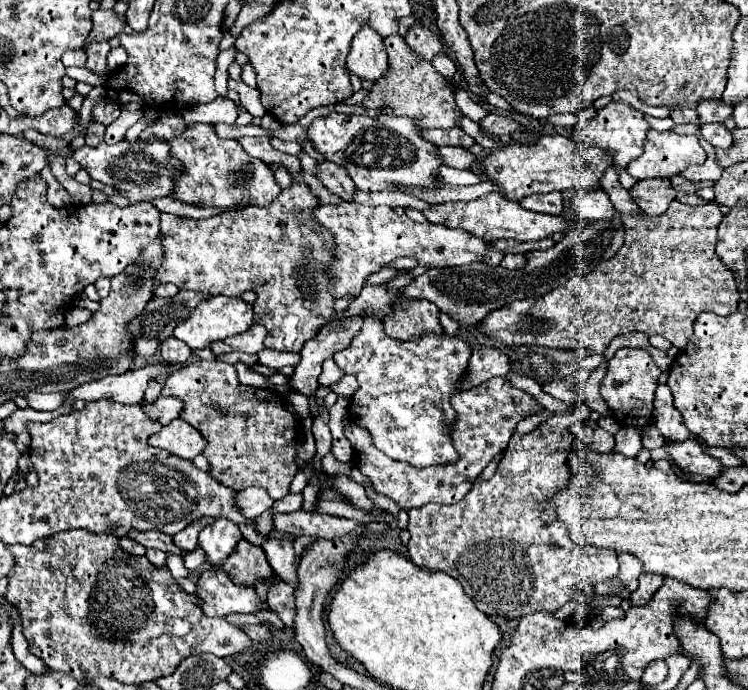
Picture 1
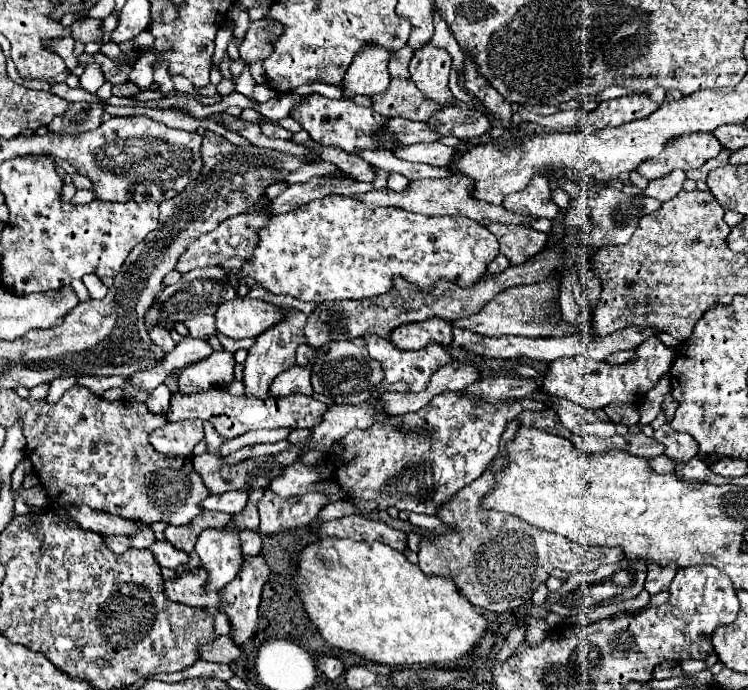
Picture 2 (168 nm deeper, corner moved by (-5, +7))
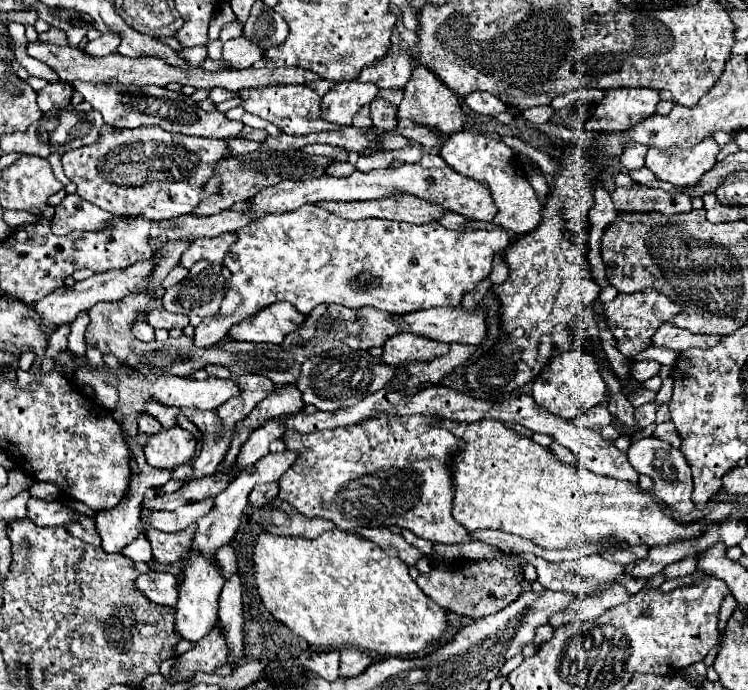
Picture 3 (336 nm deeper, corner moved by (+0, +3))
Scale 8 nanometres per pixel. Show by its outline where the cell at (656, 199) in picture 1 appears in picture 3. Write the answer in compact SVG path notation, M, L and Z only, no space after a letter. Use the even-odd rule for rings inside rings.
M645 166L639 168L639 170L631 170L629 176L631 176L635 182L647 184L647 186L651 186L651 188L661 188L661 190L665 190L665 192L677 192L677 190L679 190L679 186L671 186L671 184L667 184L667 182L659 182L659 178L655 178L655 176L651 174L651 170L647 170Z

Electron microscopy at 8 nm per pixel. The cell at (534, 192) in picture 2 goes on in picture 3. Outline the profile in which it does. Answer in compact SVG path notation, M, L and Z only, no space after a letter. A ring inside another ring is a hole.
M461 130L445 140L439 154L457 174L473 178L489 188L493 204L497 206L497 214L493 220L497 226L503 226L515 234L527 234L541 222L541 202L537 200L529 180L523 176L521 162L515 158L515 152L505 142Z

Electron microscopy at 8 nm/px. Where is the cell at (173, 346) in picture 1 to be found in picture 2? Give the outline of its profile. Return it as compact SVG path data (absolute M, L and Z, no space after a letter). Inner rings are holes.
M162 326L152 328L152 330L150 330L150 338L152 338L152 342L158 344L164 352L172 352L172 350L176 348L176 342L172 340L170 330L166 330L166 328L162 328Z

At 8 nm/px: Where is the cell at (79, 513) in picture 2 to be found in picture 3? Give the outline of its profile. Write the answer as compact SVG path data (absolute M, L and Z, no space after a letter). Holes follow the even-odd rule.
M31 496L27 500L27 518L31 518L37 526L65 526L67 522L77 520L79 514L71 512L61 502L45 502Z

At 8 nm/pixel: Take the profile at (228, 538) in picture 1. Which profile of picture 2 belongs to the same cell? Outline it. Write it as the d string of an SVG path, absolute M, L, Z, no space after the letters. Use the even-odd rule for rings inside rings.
M220 528L220 530L204 530L196 542L196 554L202 560L202 566L208 570L208 586L206 590L220 590L224 588L240 570L242 564L242 550L240 550L240 530L236 528Z

